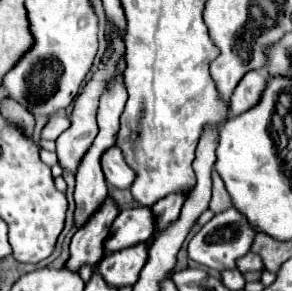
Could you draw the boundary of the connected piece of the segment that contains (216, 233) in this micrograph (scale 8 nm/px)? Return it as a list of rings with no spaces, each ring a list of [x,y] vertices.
[[[228,208],[226,212],[216,214],[210,222],[206,222],[198,234],[190,240],[188,244],[188,258],[192,258],[194,262],[214,268],[218,272],[222,270],[236,270],[236,260],[246,256],[250,252],[250,246],[256,238],[256,230],[252,230],[252,226],[248,226],[248,222],[244,222],[244,214],[240,214],[240,210],[232,210]]]

